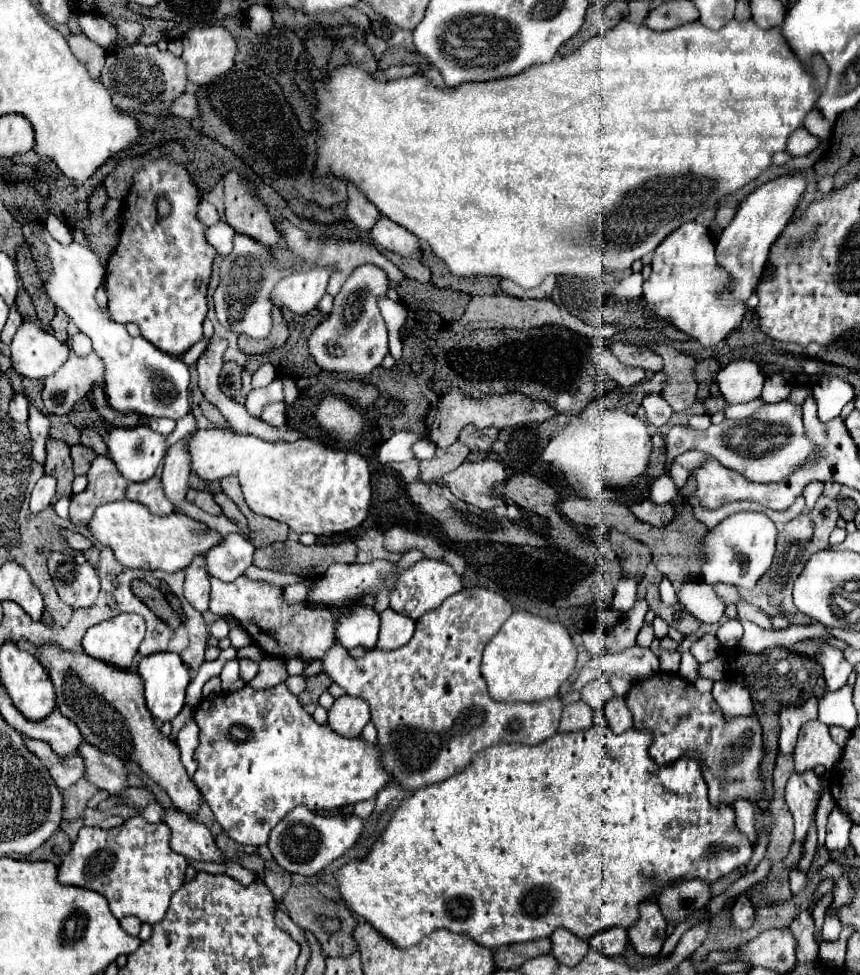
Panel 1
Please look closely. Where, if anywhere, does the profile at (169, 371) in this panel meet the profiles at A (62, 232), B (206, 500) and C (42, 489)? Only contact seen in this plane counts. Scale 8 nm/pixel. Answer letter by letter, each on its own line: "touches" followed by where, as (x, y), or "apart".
A: touches (55, 238)
B: apart
C: apart

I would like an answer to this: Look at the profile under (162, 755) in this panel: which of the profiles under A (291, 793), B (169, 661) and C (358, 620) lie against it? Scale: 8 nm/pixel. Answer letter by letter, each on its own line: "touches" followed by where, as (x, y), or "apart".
A: touches (196, 787)
B: touches (144, 696)
C: apart

